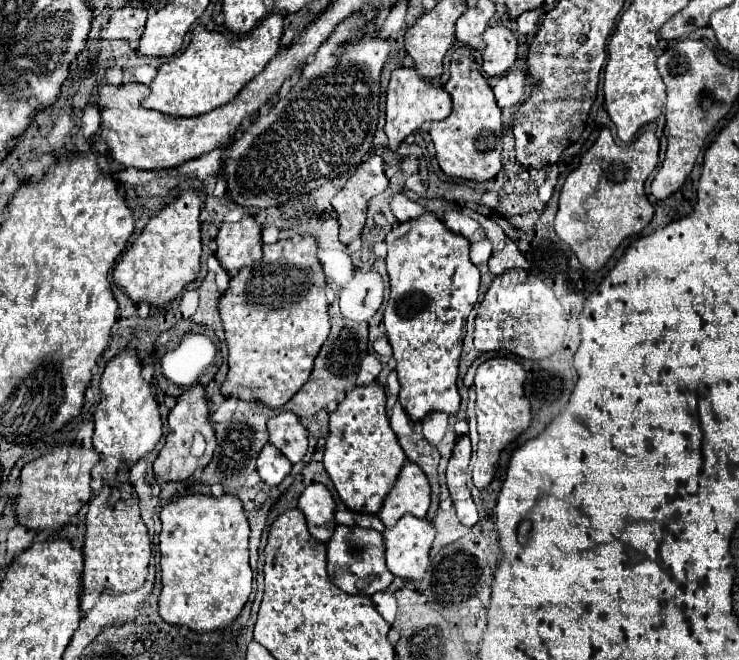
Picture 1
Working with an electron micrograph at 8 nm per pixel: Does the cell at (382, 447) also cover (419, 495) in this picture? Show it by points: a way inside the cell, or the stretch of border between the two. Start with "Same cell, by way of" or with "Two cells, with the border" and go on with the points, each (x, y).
Two cells, with the border (377, 515), (383, 505), (383, 500), (393, 487), (406, 459)

